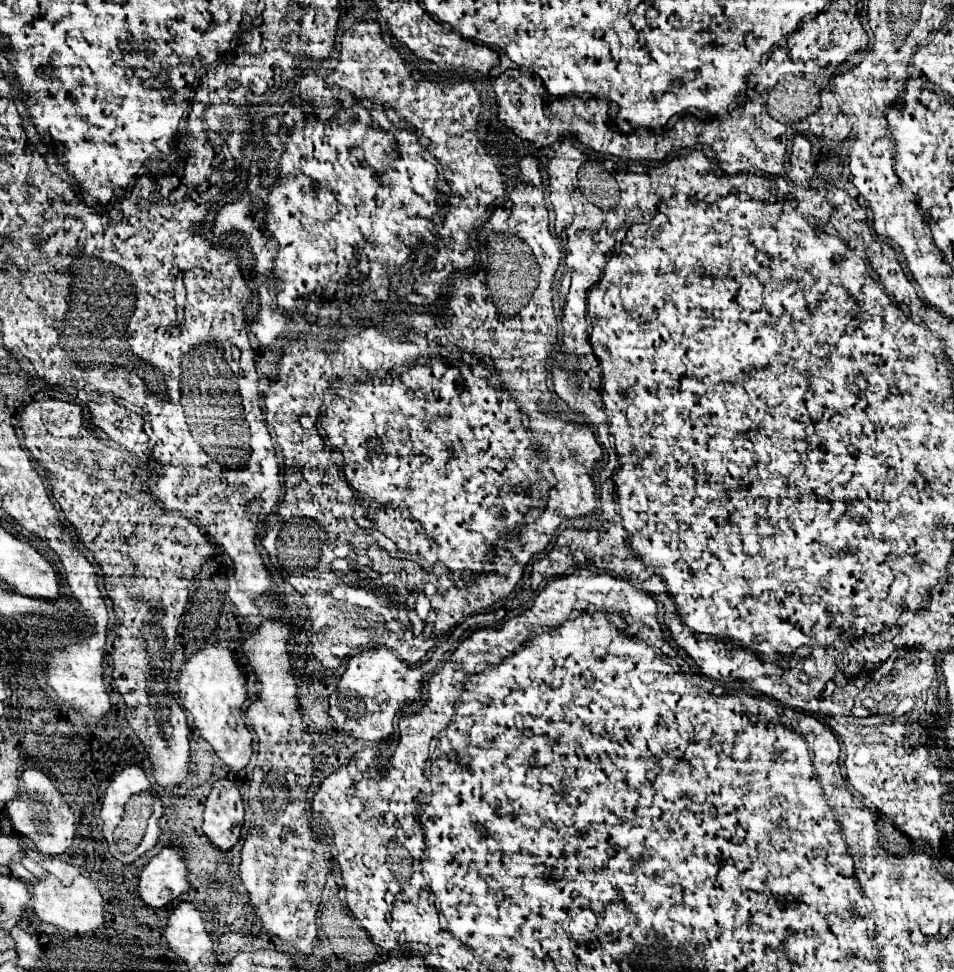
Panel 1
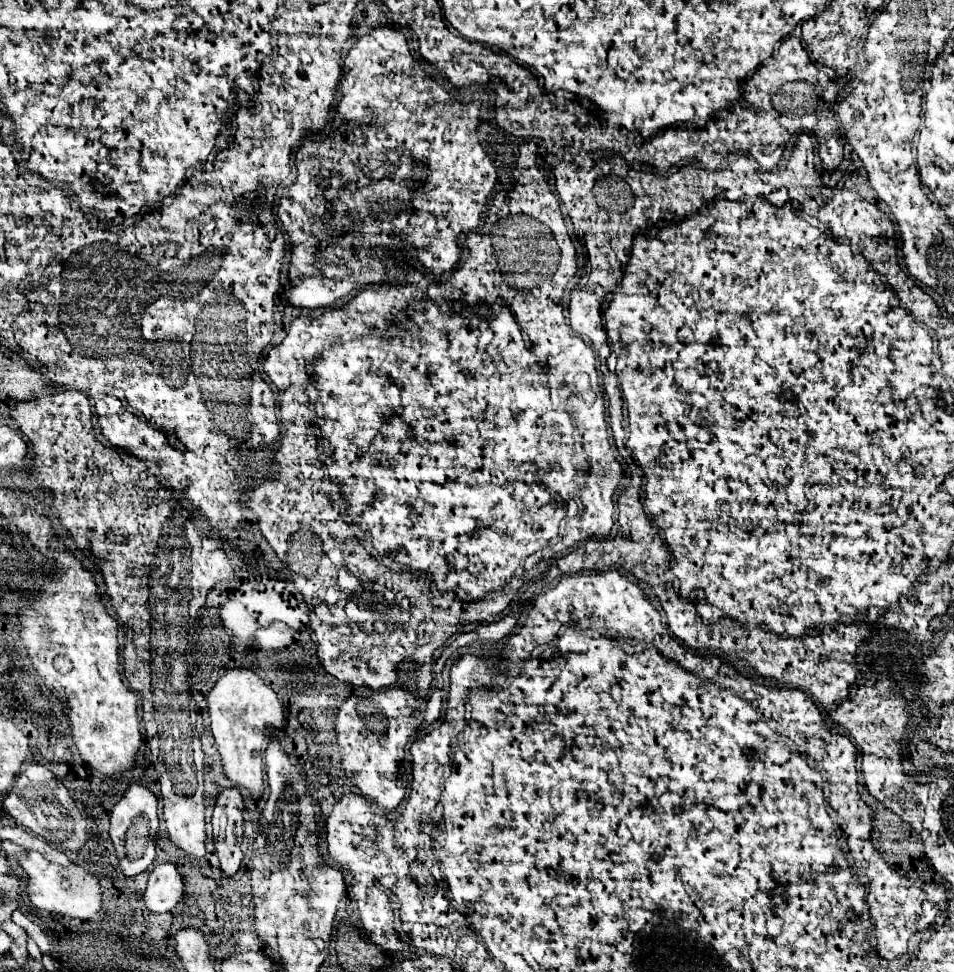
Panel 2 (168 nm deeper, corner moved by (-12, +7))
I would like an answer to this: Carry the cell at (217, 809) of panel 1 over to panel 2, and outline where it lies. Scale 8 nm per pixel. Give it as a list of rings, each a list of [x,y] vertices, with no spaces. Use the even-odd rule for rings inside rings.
[[[236,786],[226,788],[222,794],[216,796],[212,828],[220,868],[224,874],[232,876],[240,868],[240,860],[244,856],[244,800]]]

